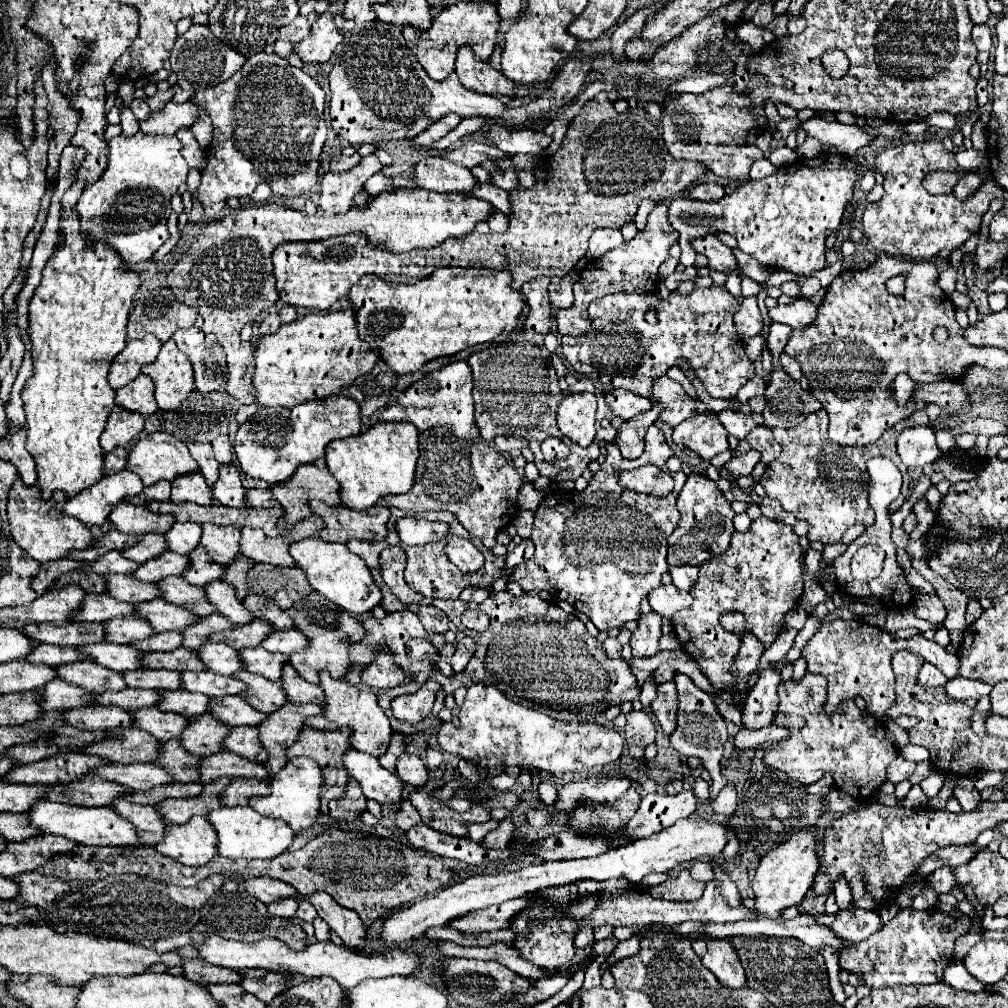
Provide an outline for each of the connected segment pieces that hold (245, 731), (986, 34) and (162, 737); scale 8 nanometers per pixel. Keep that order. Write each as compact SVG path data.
M231 728L227 740L223 740L223 748L249 760L257 758L263 752L255 728Z
M987 24L973 26L973 42L979 50L989 50L991 48L991 28Z
M153 706L133 710L133 716L135 716L133 726L137 726L139 730L145 730L145 732L151 732L159 742L179 738L187 724L187 718L177 716L173 712L161 712Z

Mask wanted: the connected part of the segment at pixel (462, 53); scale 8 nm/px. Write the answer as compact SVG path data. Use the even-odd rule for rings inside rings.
M463 46L457 52L455 72L461 84L473 92L481 94L513 94L515 84L503 76L503 72L495 70L487 62L475 60L471 48Z

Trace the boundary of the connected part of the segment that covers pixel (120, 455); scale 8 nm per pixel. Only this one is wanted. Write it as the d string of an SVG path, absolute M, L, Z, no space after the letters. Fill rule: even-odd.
M115 448L113 452L105 454L105 466L103 466L103 472L105 474L115 474L119 470L123 470L127 464L127 450L125 448Z

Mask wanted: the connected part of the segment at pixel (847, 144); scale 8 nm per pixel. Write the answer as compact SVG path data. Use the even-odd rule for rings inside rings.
M813 116L811 120L805 120L799 124L799 128L805 130L807 136L817 138L821 144L831 144L837 148L841 156L851 158L861 146L869 144L871 136L865 134L855 124L843 124L839 120L825 120L823 116Z

